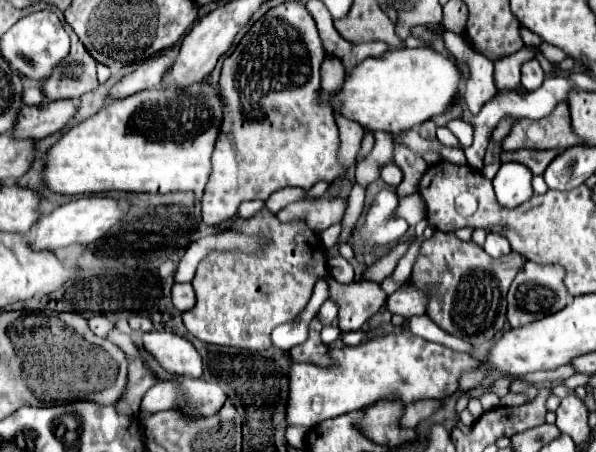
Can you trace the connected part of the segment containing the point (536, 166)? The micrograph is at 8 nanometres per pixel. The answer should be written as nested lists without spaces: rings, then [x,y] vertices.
[[[556,148],[556,150],[516,150],[516,152],[502,152],[502,162],[520,162],[520,164],[528,166],[534,176],[538,176],[538,174],[544,174],[544,170],[548,168],[548,164],[560,152],[564,152],[564,150]]]

